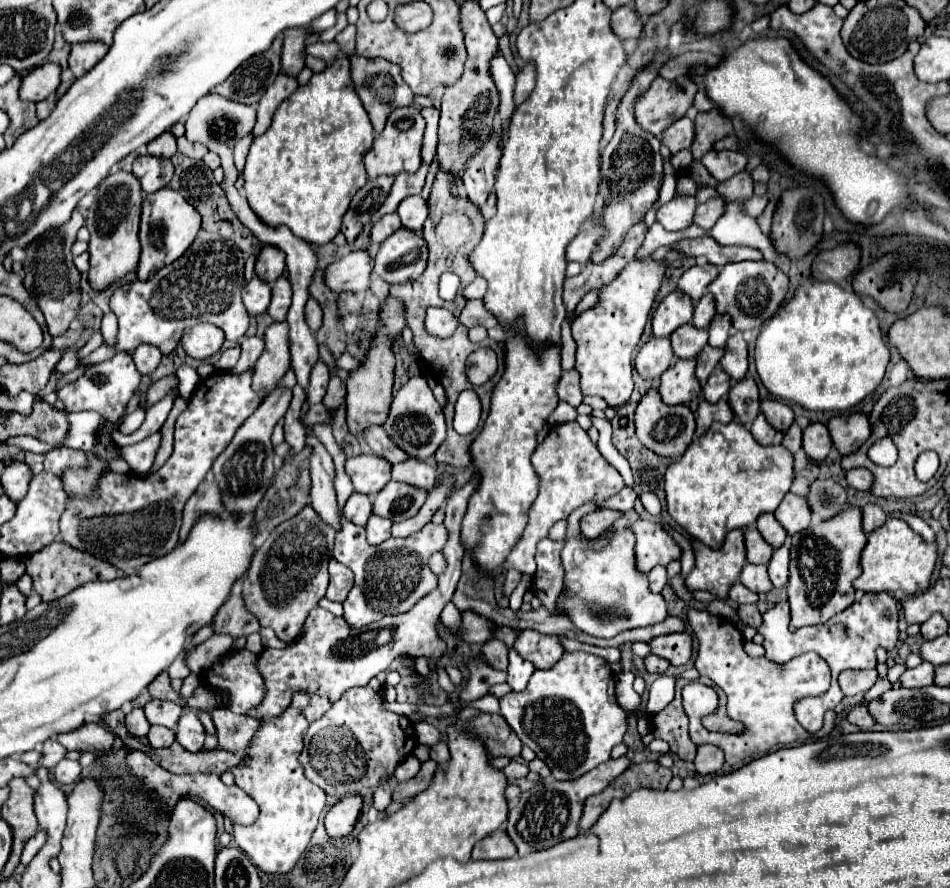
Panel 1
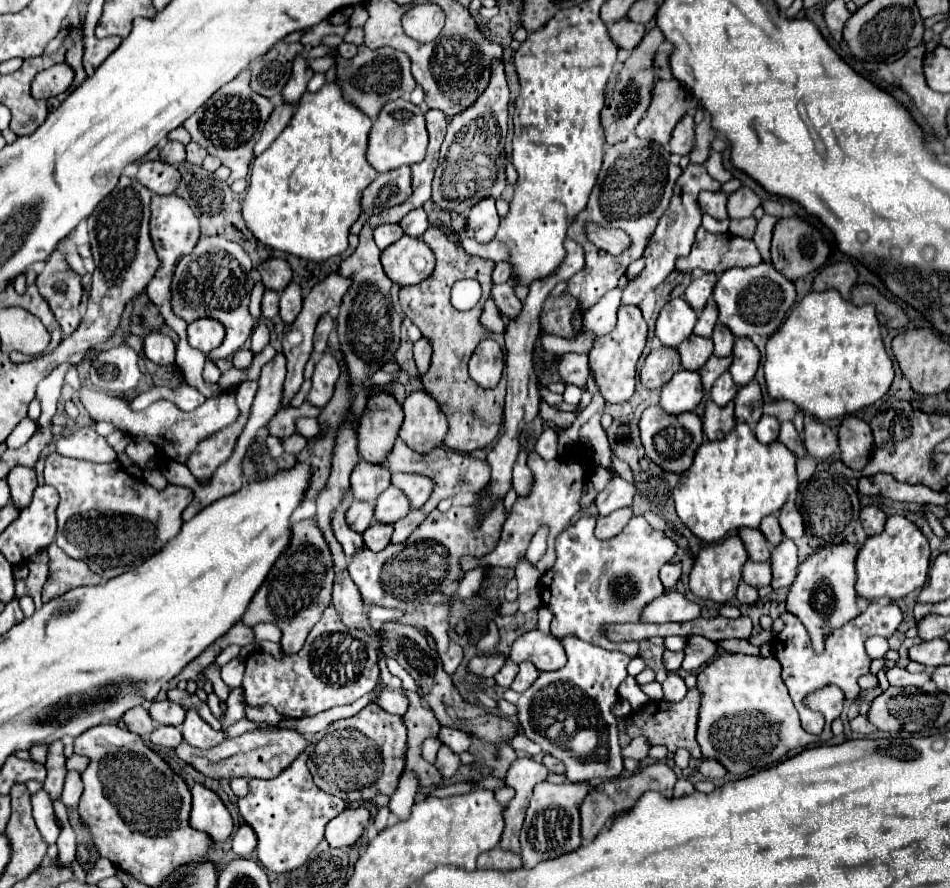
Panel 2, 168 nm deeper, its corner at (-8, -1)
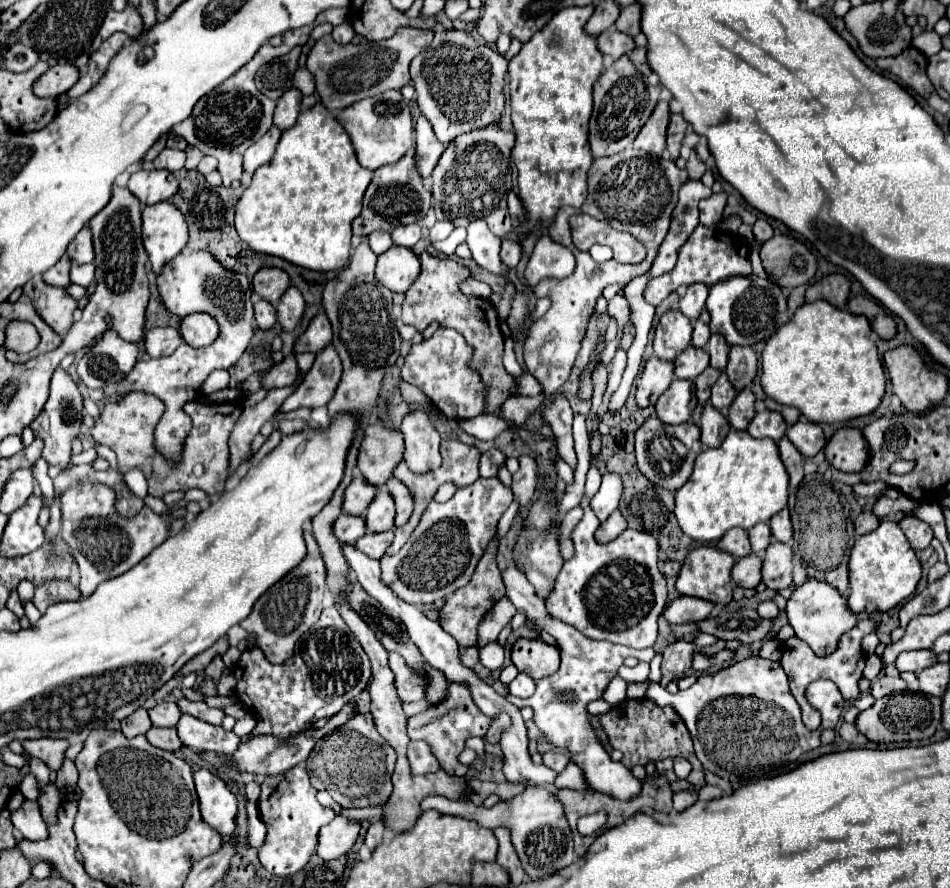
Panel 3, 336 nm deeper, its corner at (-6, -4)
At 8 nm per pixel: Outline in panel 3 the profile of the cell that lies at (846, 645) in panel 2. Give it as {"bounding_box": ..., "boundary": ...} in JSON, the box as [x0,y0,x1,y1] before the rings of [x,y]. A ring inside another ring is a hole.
{"bounding_box":[780,618,876,730],"boundary":[[[868,618],[858,620],[856,626],[854,626],[852,630],[848,630],[848,632],[840,638],[838,648],[836,648],[832,654],[822,656],[822,658],[820,658],[820,656],[814,656],[814,652],[812,652],[802,640],[798,640],[796,636],[782,644],[784,654],[782,654],[780,664],[782,664],[784,672],[788,674],[792,696],[796,698],[796,702],[798,702],[800,708],[802,708],[802,720],[804,720],[804,724],[806,724],[808,730],[816,730],[816,728],[820,726],[820,714],[818,714],[818,710],[812,708],[812,706],[808,704],[808,700],[806,700],[806,688],[808,688],[808,684],[814,682],[814,680],[818,680],[818,678],[828,678],[828,680],[832,680],[832,682],[838,686],[838,690],[842,692],[844,700],[856,700],[856,698],[860,696],[858,680],[862,678],[862,670],[864,670],[864,654],[862,654],[860,642],[862,642],[862,638],[864,638],[866,634],[870,634],[870,632],[874,632],[874,630],[876,630],[876,624],[874,624],[872,620],[868,620]]]}

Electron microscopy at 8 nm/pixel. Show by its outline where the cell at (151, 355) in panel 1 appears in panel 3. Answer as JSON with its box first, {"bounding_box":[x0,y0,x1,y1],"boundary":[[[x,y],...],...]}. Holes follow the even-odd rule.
{"bounding_box":[146,326,182,358],"boundary":[[[158,326],[146,332],[146,352],[152,358],[168,356],[182,344],[182,336],[172,326]]]}

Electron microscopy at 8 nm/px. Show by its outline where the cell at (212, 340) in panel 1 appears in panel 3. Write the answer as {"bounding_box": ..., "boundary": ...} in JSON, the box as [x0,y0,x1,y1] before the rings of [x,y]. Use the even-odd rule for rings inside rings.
{"bounding_box":[180,312,218,348],"boundary":[[[194,312],[194,314],[182,318],[180,332],[182,332],[182,338],[186,344],[190,344],[194,348],[202,348],[202,346],[212,344],[218,338],[218,324],[210,314]]]}

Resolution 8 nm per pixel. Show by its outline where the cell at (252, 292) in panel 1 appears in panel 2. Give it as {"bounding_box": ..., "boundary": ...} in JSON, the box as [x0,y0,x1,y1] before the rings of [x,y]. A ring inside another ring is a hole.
{"bounding_box":[262,291,280,319],"boundary":[[[264,291],[264,297],[262,297],[262,317],[266,319],[274,319],[278,315],[278,299],[280,295],[274,293],[274,291]]]}

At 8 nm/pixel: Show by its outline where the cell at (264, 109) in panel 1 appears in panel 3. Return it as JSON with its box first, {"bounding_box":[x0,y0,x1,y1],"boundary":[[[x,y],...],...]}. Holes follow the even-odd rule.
{"bounding_box":[244,126,280,174],"boundary":[[[272,126],[256,144],[252,144],[246,154],[244,154],[244,172],[248,174],[254,174],[262,164],[266,164],[272,156],[274,156],[274,150],[276,150],[276,144],[280,140],[280,134],[276,126]]]}

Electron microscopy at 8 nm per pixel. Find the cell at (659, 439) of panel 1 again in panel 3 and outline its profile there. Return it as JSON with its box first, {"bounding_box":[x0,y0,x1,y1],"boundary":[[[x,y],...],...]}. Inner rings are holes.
{"bounding_box":[636,418,702,490],"boundary":[[[648,418],[636,432],[636,460],[638,470],[658,488],[678,490],[690,478],[696,456],[702,452],[700,428],[688,420],[678,426],[670,426],[660,422],[658,418]]]}

